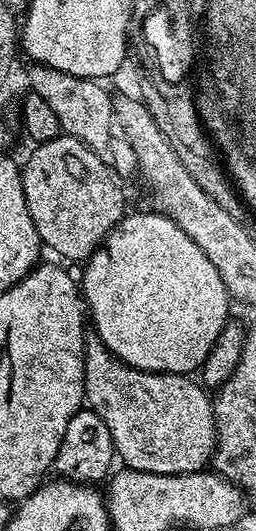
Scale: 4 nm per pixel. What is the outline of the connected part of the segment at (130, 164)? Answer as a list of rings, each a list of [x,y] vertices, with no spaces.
[[[32,64],[27,73],[27,89],[41,95],[49,108],[57,115],[60,130],[66,136],[77,139],[89,147],[102,161],[108,165],[120,178],[135,177],[137,166],[133,147],[129,147],[127,138],[117,128],[117,105],[102,89],[98,80],[89,77],[69,75],[65,71],[57,71],[53,67]]]

